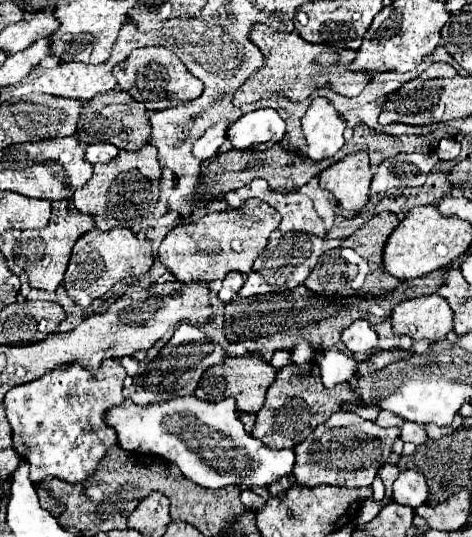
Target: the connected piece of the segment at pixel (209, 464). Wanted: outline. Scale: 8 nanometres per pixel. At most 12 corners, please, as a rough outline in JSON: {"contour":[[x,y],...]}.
{"contour":[[125,398],[103,420],[123,450],[191,482],[267,486],[293,450],[243,430],[233,398]]}

